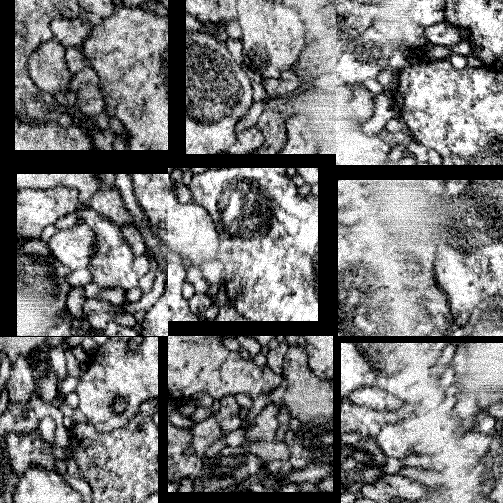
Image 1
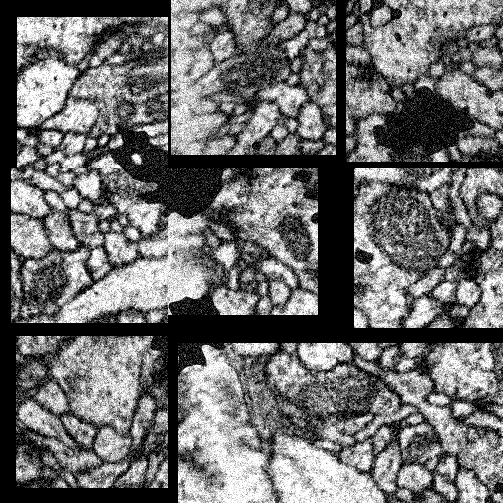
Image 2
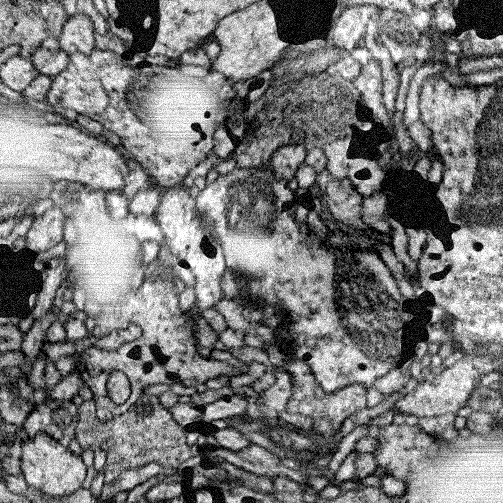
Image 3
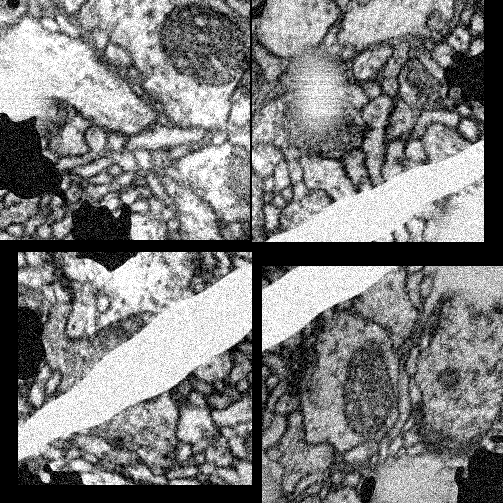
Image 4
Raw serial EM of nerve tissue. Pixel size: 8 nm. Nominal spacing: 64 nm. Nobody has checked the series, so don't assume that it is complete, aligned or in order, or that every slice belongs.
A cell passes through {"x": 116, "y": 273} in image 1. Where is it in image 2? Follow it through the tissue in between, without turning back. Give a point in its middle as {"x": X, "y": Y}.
{"x": 48, "y": 282}

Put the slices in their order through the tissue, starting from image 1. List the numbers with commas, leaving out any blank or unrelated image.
1, 3, 4, 2

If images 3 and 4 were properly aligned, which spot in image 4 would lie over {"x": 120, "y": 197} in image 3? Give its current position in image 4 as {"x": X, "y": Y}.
{"x": 107, "y": 130}

